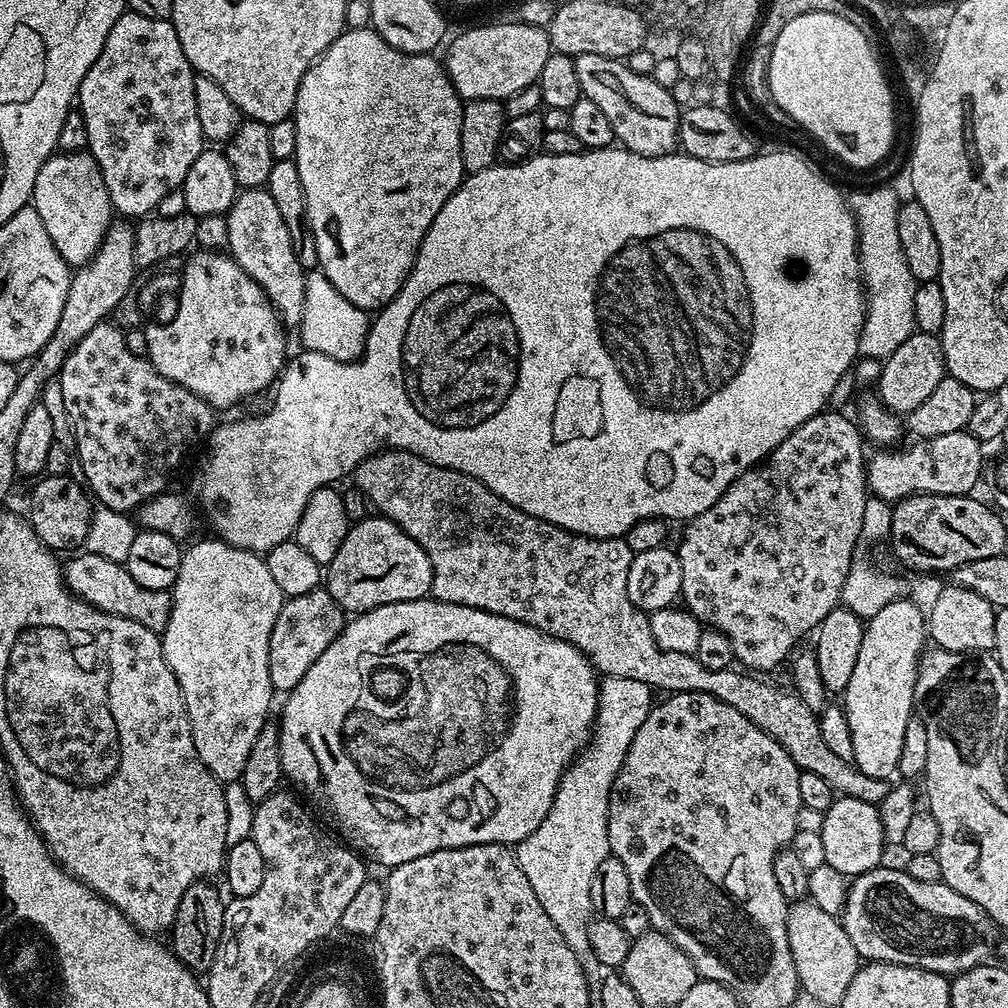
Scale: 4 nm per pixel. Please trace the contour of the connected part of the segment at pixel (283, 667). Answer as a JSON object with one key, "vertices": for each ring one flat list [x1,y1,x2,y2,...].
{"vertices":[[321,586,310,590,310,594,287,597,274,622,274,630,270,634,268,665,270,666,270,682,273,689,277,693,287,694,292,691,294,686,298,686,298,682,302,682,302,678,306,678,306,670,310,670,310,666,314,666,314,662,318,662,318,658,322,658,322,650,326,650,326,646,330,646,330,642,334,642,336,635,344,631,345,623,346,613,338,606,338,602,334,602,327,587]]}

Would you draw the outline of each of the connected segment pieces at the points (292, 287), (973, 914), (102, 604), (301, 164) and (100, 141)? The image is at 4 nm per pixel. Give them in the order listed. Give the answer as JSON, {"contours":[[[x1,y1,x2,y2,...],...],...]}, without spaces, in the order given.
{"contours":[[[267,187,246,188,236,193,236,200,226,213,230,226,230,242,227,251,233,260,262,286,285,329,299,329,302,322,302,302,306,302,306,269,294,254,294,242,290,242,290,230,282,222,282,214,274,198,270,198]],[[887,866,870,870,849,883,842,923,861,961,905,964,949,978,979,964,989,963,991,956,988,955,991,952,993,955,998,948,996,923,982,910,982,906,970,902,970,898,962,898,958,890,950,890,950,886,943,882,914,882,906,870,900,869,899,872]],[[87,550,81,551,69,564,63,565,64,583,71,592,94,605,98,610,109,612,122,618,130,618,134,622,142,622,146,630,163,634,170,622,172,594,168,590,150,590,146,586,138,586,134,578,130,578,127,567,119,560,104,558]],[[348,28,324,51,306,70,296,95,294,119,298,130,298,146,295,162,298,178,302,178,302,194,306,194,306,214,308,228,314,234,314,246,318,250,318,268,330,278,334,290,342,298,354,302,354,306,365,310,379,310,391,302,402,290,406,278,416,261,418,250,426,238,426,230,438,218,438,210,459,190,464,181,465,171,462,162,462,110,464,104,454,90,448,73,435,55,422,52,403,52,390,46,377,34,375,28]],[[131,10,123,12,118,18,118,22,114,22,114,26,106,38,106,46,102,46,102,54,98,54,98,62,94,62,94,66,90,66,90,70,86,70,86,78,82,78,82,86,78,97,78,111,86,122,87,151,91,152,93,158,98,162,98,166,102,170,102,178,106,182,106,190,110,194,110,202,119,215,120,212,124,215,121,217,132,218,128,216,136,216,135,218,143,218,155,213,158,202,162,202,162,198,166,198,166,194,177,191,183,185,186,173,190,171,190,165,194,163,194,158,198,158,198,154,204,151,206,141,202,134,202,125,198,123,198,106,194,103,194,82,196,78,197,73,182,50,182,42,178,42,178,34,174,30,171,19,146,18,142,14]]]}

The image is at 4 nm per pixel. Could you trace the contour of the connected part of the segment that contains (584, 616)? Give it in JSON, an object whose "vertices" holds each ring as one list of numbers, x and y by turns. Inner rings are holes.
{"vertices":[[381,450,375,456,366,457,357,467,354,473,355,487,361,488,364,495,368,497,369,505,379,515,387,516,389,520,393,520,397,526,406,534,410,534,410,538,414,538,414,542,418,542,418,546,422,546,422,550,426,550,426,554,432,563,432,591,431,599,441,600,447,604,457,604,458,606,470,606,471,608,481,608,490,614,498,614,506,618,514,618,518,622,526,622,530,626,534,626,538,630,542,630,546,634,558,637,559,640,565,640,574,645,577,650,592,663,592,667,597,673,604,676,617,676,618,678,634,678,634,682,646,682,646,686,650,686,653,690,659,690,661,693,671,694,673,692,708,692,714,698,718,698,718,702,726,702,726,706,734,706,734,710,738,710,738,714,746,714,746,718,750,718,750,722,754,722,754,726,758,726,766,734,770,734,770,738,774,738,774,742,778,742,778,746,782,746,782,750,786,750,786,754,790,754,790,758,796,767,801,772,809,772,810,774,818,774,826,782,830,782,833,793,837,797,849,796,850,798,858,798,862,802,870,802,879,806,886,798,890,787,889,781,882,778,870,778,866,774,862,774,862,770,858,770,852,761,846,758,838,758,838,754,833,754,826,747,826,741,822,739,822,730,817,713,810,710,810,706,806,706,806,702,802,702,800,697,793,694,791,691,783,692,780,688,775,688,772,684,767,684,767,679,761,678,756,674,749,674,747,671,739,670,735,667,723,668,722,670,706,670,706,666,702,666,702,662,698,662,695,654,690,652,664,652,658,646,658,642,654,638,654,630,649,613,640,609,630,600,630,595,627,594,627,578,630,575,630,566,634,551,624,538,615,536,614,538,594,538,593,536,583,536,577,532,571,532,565,528,559,528,556,524,546,522,542,518,534,518,530,514,526,514,522,510,518,510,514,506,510,506,510,502,506,502,498,494,494,494,482,482,478,482,474,478,470,478,466,474,462,474,458,470,450,470,438,466,434,462,430,462,421,456,415,456,412,452,401,452,399,450]]}

